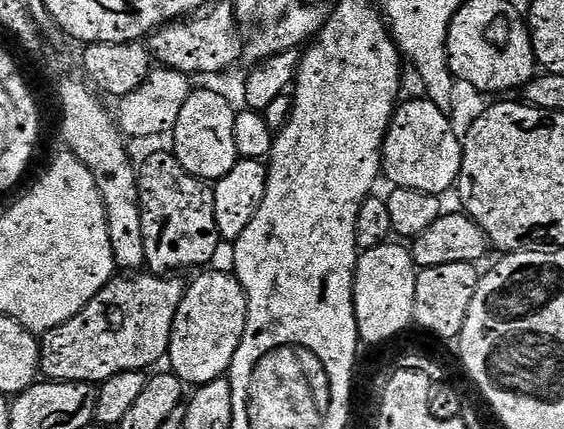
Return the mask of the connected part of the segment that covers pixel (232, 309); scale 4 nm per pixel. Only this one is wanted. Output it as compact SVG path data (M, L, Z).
M212 270L198 273L198 278L186 285L171 328L167 362L173 365L170 366L172 373L193 388L228 375L229 366L235 360L235 352L247 328L249 302L241 282L232 273Z

